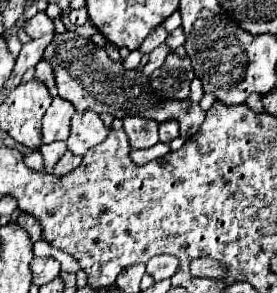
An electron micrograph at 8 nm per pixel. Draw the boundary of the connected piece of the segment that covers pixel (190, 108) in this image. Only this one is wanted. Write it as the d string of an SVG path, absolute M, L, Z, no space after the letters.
M75 31L55 35L55 39L47 45L43 59L53 65L59 97L73 103L77 111L89 109L95 113L111 113L113 117L121 119L129 115L139 115L159 123L167 119L177 119L181 127L181 137L185 139L191 137L199 129L199 123L203 123L205 119L205 111L201 111L201 107L197 103L191 103L189 99L157 103L157 97L149 89L149 79L141 71L125 71L121 63L115 63L107 57L105 49L93 45L91 39L79 37Z

